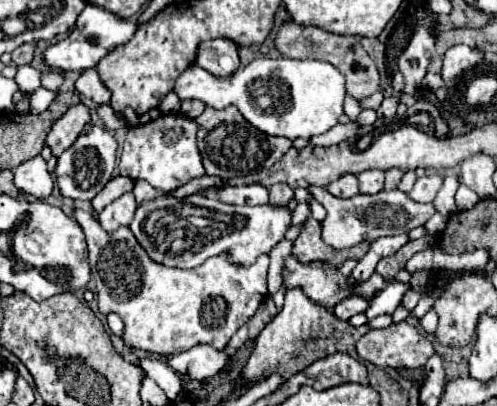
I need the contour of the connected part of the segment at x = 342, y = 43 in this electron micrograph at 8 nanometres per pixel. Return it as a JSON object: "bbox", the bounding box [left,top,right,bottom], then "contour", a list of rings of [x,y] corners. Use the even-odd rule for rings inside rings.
{"bbox":[274,19,378,99],"contour":[[[292,19],[282,21],[278,35],[274,39],[276,49],[280,51],[282,57],[292,57],[292,59],[320,59],[320,61],[328,61],[332,63],[346,79],[348,79],[348,95],[352,95],[354,99],[364,99],[370,97],[372,93],[378,91],[378,69],[374,59],[366,53],[366,49],[360,43],[360,37],[352,35],[352,37],[342,37],[330,31],[324,31],[320,27],[304,27],[294,23]]]}

